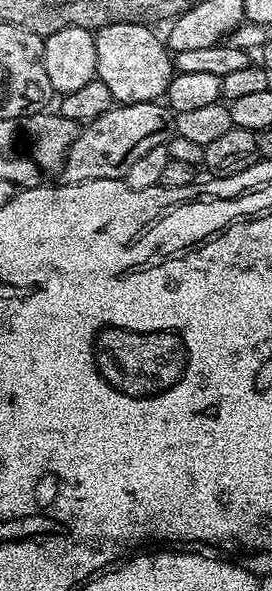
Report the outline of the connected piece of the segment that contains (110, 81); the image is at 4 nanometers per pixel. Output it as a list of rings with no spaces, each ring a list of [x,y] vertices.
[[[110,23],[95,30],[99,81],[106,83],[113,102],[121,105],[160,101],[174,76],[174,57],[167,44],[156,38],[155,28],[134,23]]]

